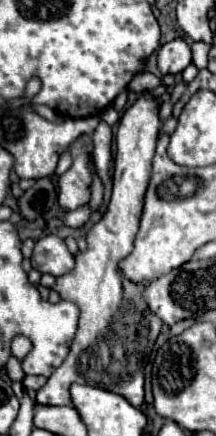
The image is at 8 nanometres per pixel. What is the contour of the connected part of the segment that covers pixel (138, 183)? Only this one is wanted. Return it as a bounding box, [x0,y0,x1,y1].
[36,92,176,408]

